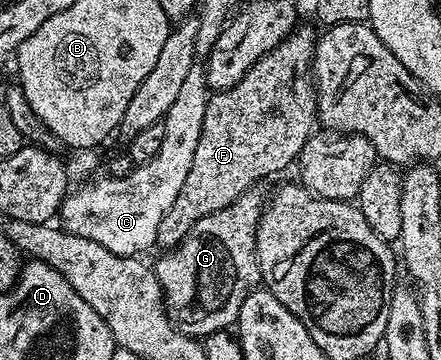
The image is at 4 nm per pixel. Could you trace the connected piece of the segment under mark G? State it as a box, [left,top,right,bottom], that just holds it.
[154,189,266,337]

